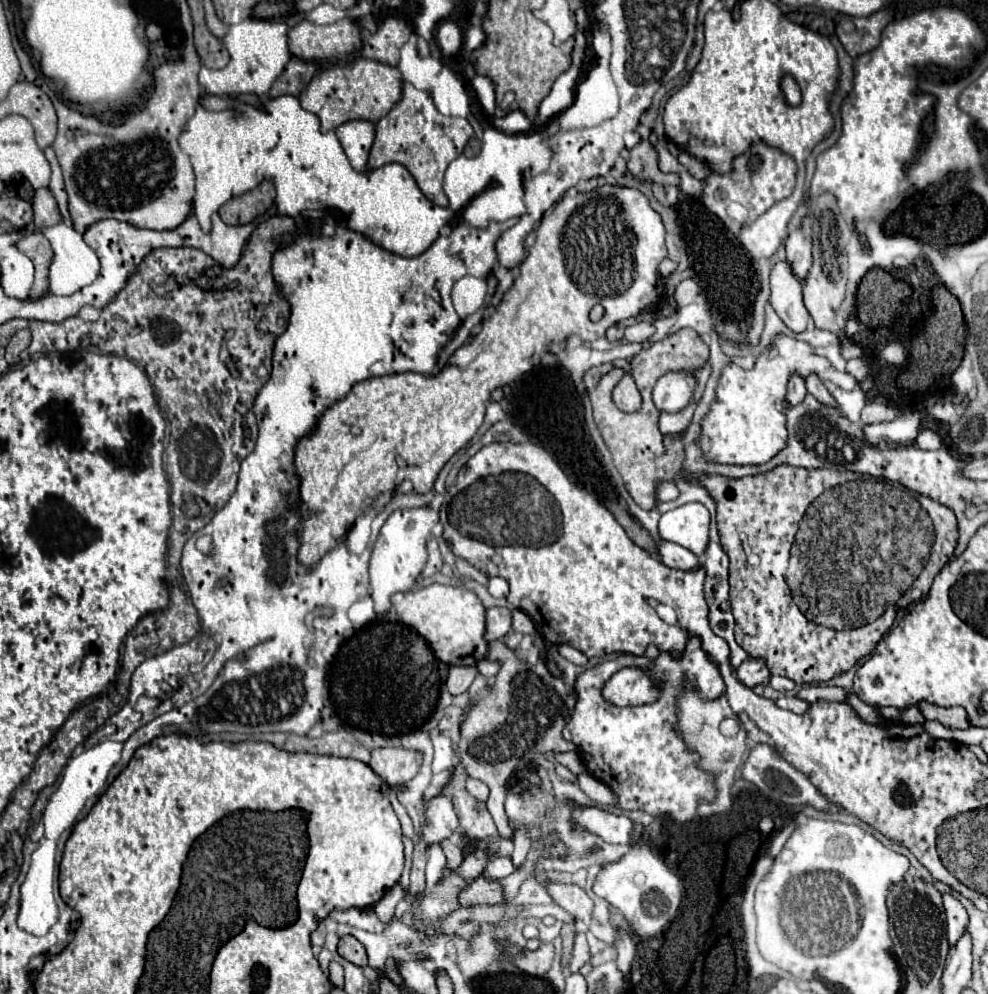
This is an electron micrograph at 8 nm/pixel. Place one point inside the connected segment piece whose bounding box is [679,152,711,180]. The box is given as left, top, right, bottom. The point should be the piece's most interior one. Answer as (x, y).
(698, 170)

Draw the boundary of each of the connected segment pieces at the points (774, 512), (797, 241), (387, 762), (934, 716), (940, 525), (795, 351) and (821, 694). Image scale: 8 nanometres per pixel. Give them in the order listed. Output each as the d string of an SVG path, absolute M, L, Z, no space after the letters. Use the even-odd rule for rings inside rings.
M777 466L767 474L759 474L759 476L749 476L749 478L741 478L741 480L729 480L729 478L721 478L721 476L709 476L709 478L701 478L701 484L711 492L715 504L717 504L717 526L719 526L719 536L721 536L721 546L727 552L729 560L731 560L731 568L729 568L729 584L731 584L731 612L735 616L735 638L737 644L749 652L749 656L753 658L763 658L771 670L771 674L779 674L785 678L791 678L797 684L811 684L811 682L827 682L835 676L839 676L841 672L849 670L851 666L857 664L859 658L869 656L877 642L881 640L881 636L889 630L889 626L895 620L897 610L909 606L909 598L901 598L897 604L893 604L881 618L877 618L871 624L865 624L861 628L855 630L833 630L833 628L825 628L819 626L811 620L807 620L801 610L797 608L797 604L793 602L791 594L789 594L789 586L785 582L785 570L787 570L787 562L789 562L789 550L791 544L795 540L799 522L807 510L807 506L825 490L843 484L847 480L855 478L853 472L839 472L839 470L825 470L825 468L817 468L817 470L807 470L807 468L795 468L795 466ZM741 534L747 536L751 552L759 556L759 564L753 566L747 562L747 554L741 546Z
M805 218L803 226L795 232L789 234L789 238L785 240L785 248L787 248L787 264L791 266L793 274L799 278L799 282L805 282L809 268L811 268L811 226L809 226L809 218Z
M379 748L371 752L369 766L389 784L397 786L411 780L421 768L421 754L397 748Z
M921 702L919 706L921 714L925 716L925 720L937 720L941 722L943 726L951 728L951 730L961 730L961 728L969 728L969 716L963 708L939 708L939 706L933 706L933 704L927 704L927 702Z
M921 496L921 504L929 512L931 520L935 522L935 544L933 544L933 550L931 550L931 556L929 556L929 562L927 562L925 570L919 574L917 582L913 582L911 588L919 588L927 594L929 588L931 588L933 578L937 576L937 572L953 556L959 532L957 532L957 518L955 518L951 508L935 502L927 496Z
M777 336L775 342L771 344L771 348L759 356L759 360L755 362L755 366L751 370L743 370L737 366L721 370L721 378L719 378L719 384L715 390L715 400L713 400L709 412L705 414L705 418L699 422L699 426L701 426L699 448L707 462L733 464L733 466L763 464L763 462L769 462L777 452L781 452L787 446L785 410L789 408L789 404L787 404L785 394L787 394L787 380L789 380L789 374L793 374L793 370L797 370L797 374L801 374L801 376L817 372L823 380L831 380L843 390L855 390L859 386L859 382L851 374L833 370L821 356L813 354L805 342L799 342L795 336Z
M805 686L799 690L797 698L807 700L807 702L817 702L817 700L837 700L845 694L843 688L831 688L831 686Z

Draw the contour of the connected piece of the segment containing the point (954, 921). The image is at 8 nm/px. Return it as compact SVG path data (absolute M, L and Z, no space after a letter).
M945 894L943 896L943 906L945 906L945 914L947 914L947 940L949 940L949 950L953 950L955 944L957 944L957 940L967 930L969 914L961 906L961 902L957 898L953 898L951 894Z

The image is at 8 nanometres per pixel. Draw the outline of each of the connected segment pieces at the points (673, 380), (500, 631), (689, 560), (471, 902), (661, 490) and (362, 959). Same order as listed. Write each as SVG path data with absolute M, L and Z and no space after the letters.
M677 370L663 374L653 390L653 402L659 410L681 412L691 402L691 394L697 388L697 376L689 370Z
M489 608L487 610L487 634L489 642L503 638L511 630L511 610L507 608Z
M663 542L659 544L659 560L669 566L669 568L677 568L677 570L697 570L701 564L699 564L699 558L689 552L687 548L679 546L679 544L673 544L673 542Z
M477 876L473 882L469 882L457 896L459 906L477 906L477 904L503 904L503 886L499 882L487 880L485 876Z
M659 482L657 484L657 500L661 498L661 502L667 502L667 500L675 500L677 498L677 488L673 482Z
M343 936L339 940L339 948L337 948L339 956L343 956L345 960L357 964L357 966L363 966L367 964L367 954L365 954L365 948L353 938L353 936Z

